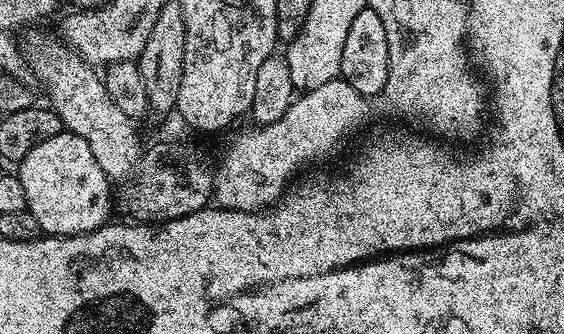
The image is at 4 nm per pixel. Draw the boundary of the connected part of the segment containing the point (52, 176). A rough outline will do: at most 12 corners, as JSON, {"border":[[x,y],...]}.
{"border":[[62,130],[18,174],[44,235],[109,222],[114,191],[90,145]]}

